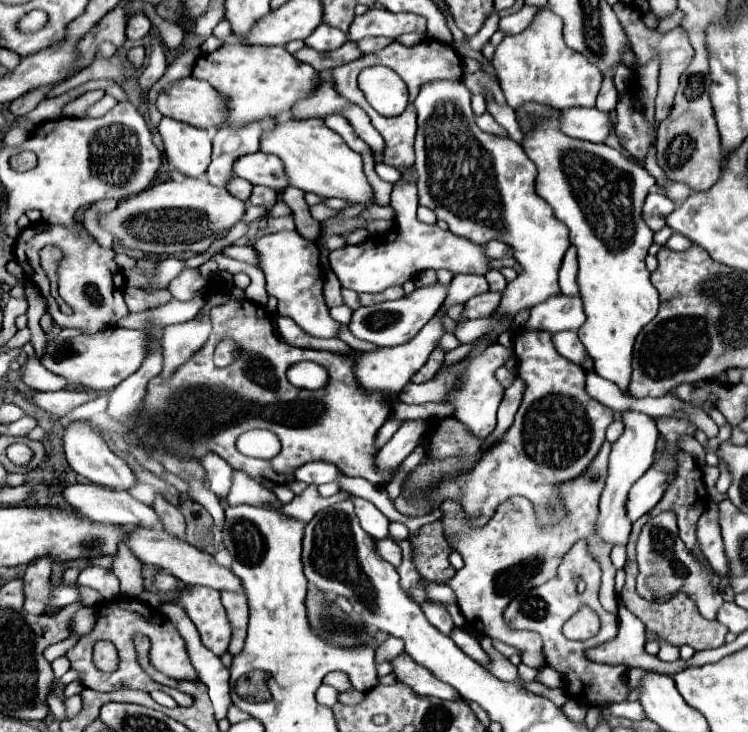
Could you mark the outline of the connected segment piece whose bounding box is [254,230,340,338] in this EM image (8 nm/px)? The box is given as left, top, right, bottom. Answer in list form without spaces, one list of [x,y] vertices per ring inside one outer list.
[[[284,230],[258,238],[254,242],[254,250],[258,252],[260,268],[266,276],[266,290],[270,296],[278,298],[278,314],[292,318],[310,336],[336,338],[340,332],[340,324],[330,318],[328,306],[324,302],[322,286],[325,277],[318,260],[316,242],[302,238],[296,230]]]

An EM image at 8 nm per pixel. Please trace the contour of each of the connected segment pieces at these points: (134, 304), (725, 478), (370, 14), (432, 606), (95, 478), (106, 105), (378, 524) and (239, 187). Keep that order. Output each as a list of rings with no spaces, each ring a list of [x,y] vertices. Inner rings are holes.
[[[126,288],[124,292],[124,300],[130,312],[138,312],[138,310],[148,310],[160,304],[166,304],[170,300],[170,292],[168,290],[158,290],[154,294],[144,292],[142,288]]]
[[[720,458],[720,462],[718,462],[718,468],[720,468],[720,478],[718,478],[718,482],[716,482],[716,490],[724,494],[724,492],[730,488],[730,484],[732,484],[732,474],[730,474],[728,466],[724,466],[724,460],[722,460],[722,458]]]
[[[370,8],[366,14],[356,16],[352,20],[352,28],[348,30],[348,38],[354,42],[366,36],[388,36],[396,40],[406,32],[426,32],[426,20],[416,14],[394,14],[390,10]],[[352,30],[352,34],[350,34]]]
[[[426,600],[426,602],[422,602],[420,606],[422,606],[422,610],[424,610],[424,614],[426,614],[426,618],[430,620],[432,626],[436,626],[442,634],[450,634],[450,630],[452,630],[454,624],[452,624],[450,612],[446,610],[444,604],[438,604],[438,602],[430,602],[430,600]]]
[[[72,422],[66,426],[64,452],[66,452],[66,460],[68,460],[70,468],[76,474],[90,480],[92,484],[98,484],[98,486],[104,486],[110,490],[124,490],[124,492],[128,492],[130,488],[134,488],[138,484],[138,480],[136,480],[134,472],[128,468],[128,464],[108,448],[100,430],[92,428],[88,422]]]
[[[104,96],[100,102],[96,102],[96,104],[92,104],[88,110],[86,110],[86,116],[88,118],[100,118],[100,116],[104,116],[112,106],[116,106],[116,98],[112,98],[112,96]]]
[[[354,498],[354,506],[356,506],[356,516],[360,520],[360,526],[374,538],[374,540],[382,540],[388,536],[388,518],[368,500],[362,498]]]
[[[234,176],[232,182],[228,182],[226,188],[228,188],[228,192],[230,192],[232,196],[236,196],[236,198],[240,198],[240,200],[248,200],[248,198],[250,198],[250,192],[252,192],[252,184],[246,182],[244,178],[238,178],[238,176]]]

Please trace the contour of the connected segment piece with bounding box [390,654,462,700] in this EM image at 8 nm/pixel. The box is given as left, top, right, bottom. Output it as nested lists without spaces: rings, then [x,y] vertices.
[[[400,654],[390,660],[394,666],[394,674],[400,682],[410,686],[420,696],[434,696],[440,700],[462,700],[452,686],[440,682],[428,668],[416,664],[408,654]]]

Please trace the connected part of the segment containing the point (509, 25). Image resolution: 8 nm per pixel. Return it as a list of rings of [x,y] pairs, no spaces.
[[[524,4],[516,14],[510,14],[510,16],[506,16],[506,18],[500,18],[500,30],[502,30],[504,34],[520,34],[520,32],[524,32],[524,30],[532,24],[534,16],[536,16],[540,10],[542,10],[542,8],[538,8],[538,6],[528,6],[528,4]]]

